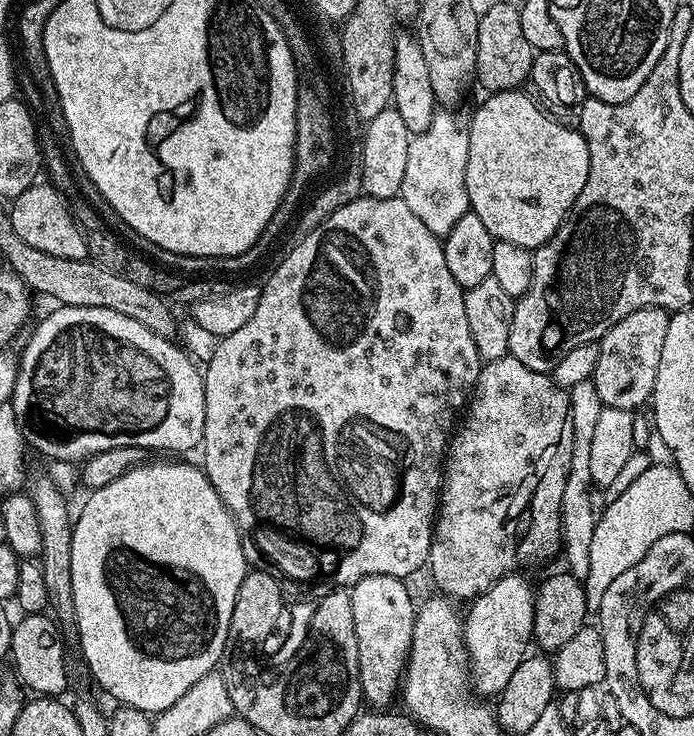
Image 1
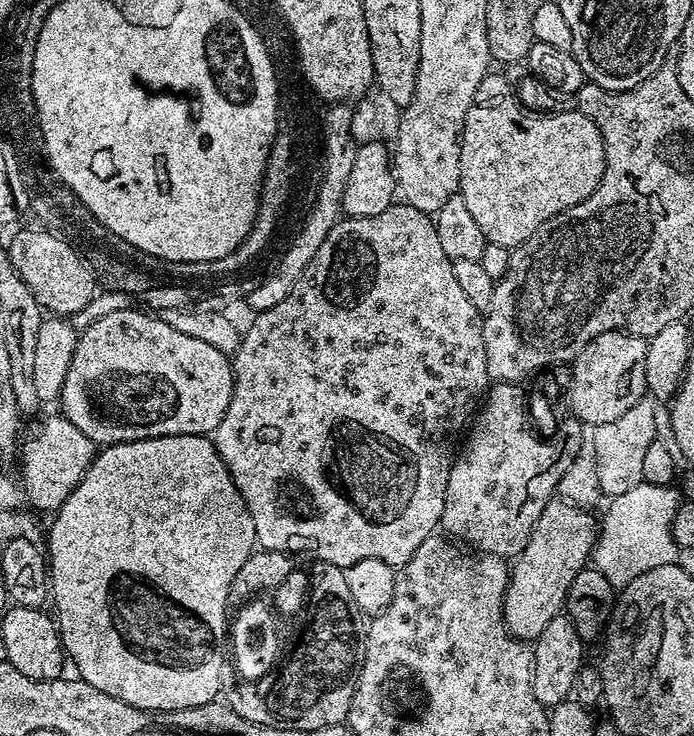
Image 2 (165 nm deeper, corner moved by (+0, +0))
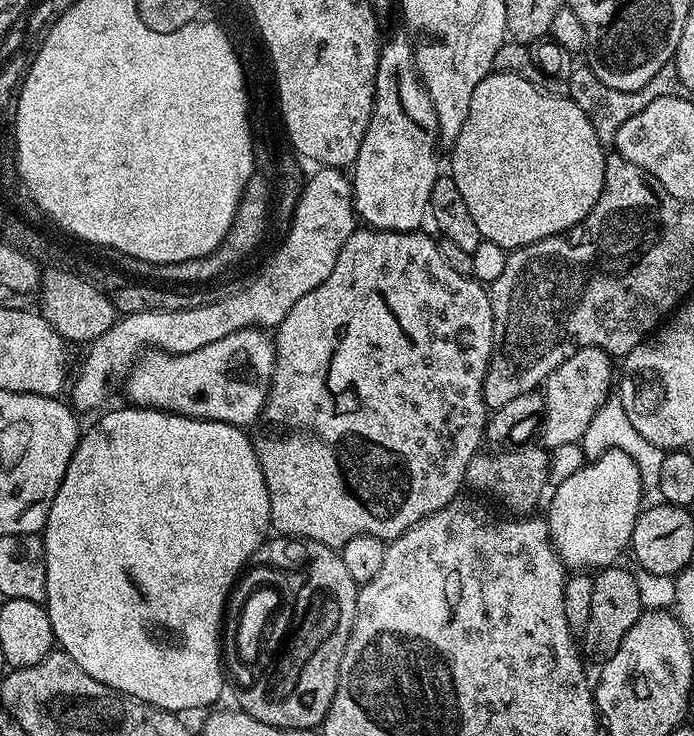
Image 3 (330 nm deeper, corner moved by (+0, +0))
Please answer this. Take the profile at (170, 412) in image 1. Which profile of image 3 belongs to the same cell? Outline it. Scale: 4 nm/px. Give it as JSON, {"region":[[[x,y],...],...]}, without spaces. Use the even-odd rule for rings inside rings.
{"region":[[[243,328],[202,350],[190,354],[174,356],[171,352],[148,350],[139,357],[129,377],[122,385],[122,392],[128,395],[127,403],[138,408],[159,408],[162,412],[173,412],[179,416],[189,416],[199,420],[217,420],[237,426],[252,426],[260,418],[260,412],[272,385],[272,375],[276,365],[276,346],[273,337],[259,328]]]}

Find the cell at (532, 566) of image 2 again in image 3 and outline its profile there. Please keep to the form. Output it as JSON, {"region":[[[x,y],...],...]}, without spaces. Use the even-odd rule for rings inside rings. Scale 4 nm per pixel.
{"region":[[[612,448],[597,460],[588,460],[580,467],[578,474],[570,474],[566,482],[555,485],[551,491],[552,501],[548,504],[548,512],[546,511],[548,533],[565,569],[599,570],[615,565],[619,561],[616,559],[631,545],[634,522],[642,511],[640,495],[645,495],[646,492],[634,458],[622,450]]]}

